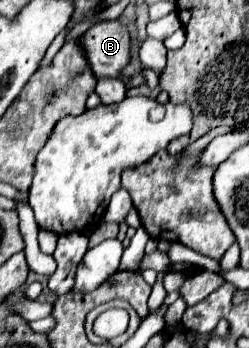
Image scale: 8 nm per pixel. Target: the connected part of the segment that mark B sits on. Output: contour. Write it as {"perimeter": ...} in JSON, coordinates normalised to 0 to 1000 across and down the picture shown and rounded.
{"perimeter":[[[414,57],[357,80],[325,126],[390,224],[470,224],[526,172],[526,98],[478,57]]]}

